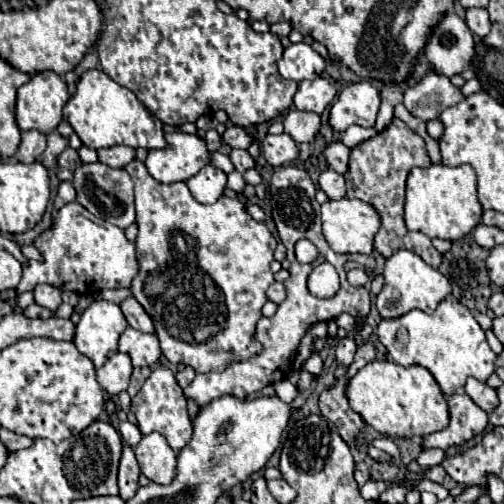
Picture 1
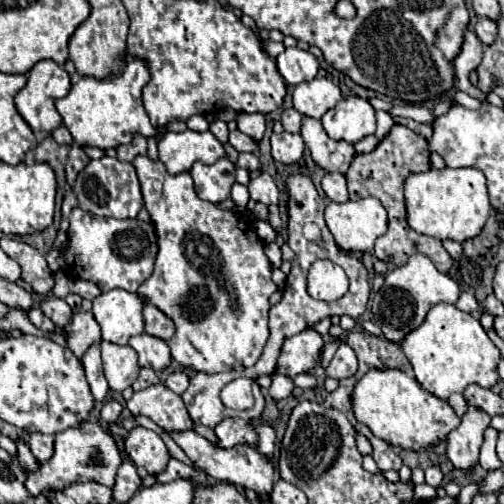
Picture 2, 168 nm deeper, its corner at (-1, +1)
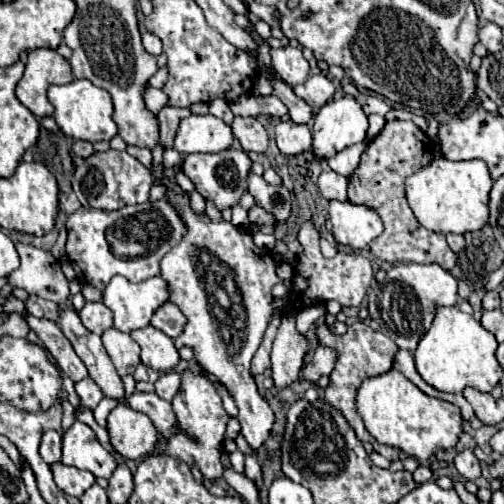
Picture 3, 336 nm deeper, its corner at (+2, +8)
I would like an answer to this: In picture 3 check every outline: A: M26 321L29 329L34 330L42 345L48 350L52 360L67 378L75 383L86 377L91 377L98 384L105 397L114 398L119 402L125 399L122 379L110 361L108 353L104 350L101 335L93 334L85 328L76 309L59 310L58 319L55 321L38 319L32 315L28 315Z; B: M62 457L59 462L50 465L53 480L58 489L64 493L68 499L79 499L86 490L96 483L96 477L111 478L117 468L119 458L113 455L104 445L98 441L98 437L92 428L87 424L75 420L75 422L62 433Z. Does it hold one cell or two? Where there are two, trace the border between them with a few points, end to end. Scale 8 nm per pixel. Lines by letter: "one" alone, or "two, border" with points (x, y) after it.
A: two, border (55, 321), (54, 323), (85, 366), (89, 376)
B: two, border (59, 462), (86, 469), (95, 477)

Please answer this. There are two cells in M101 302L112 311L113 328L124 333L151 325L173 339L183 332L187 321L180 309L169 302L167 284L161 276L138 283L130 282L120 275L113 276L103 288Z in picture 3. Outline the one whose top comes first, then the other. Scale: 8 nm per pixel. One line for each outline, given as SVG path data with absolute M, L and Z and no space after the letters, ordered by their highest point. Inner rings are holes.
M116 275L103 288L101 302L112 311L113 328L124 333L150 325L150 319L159 306L169 301L167 284L161 276L155 276L142 282L133 283L126 278Z
M166 301L155 310L152 319L150 319L150 325L173 339L183 332L186 321L187 319L180 309L172 302Z

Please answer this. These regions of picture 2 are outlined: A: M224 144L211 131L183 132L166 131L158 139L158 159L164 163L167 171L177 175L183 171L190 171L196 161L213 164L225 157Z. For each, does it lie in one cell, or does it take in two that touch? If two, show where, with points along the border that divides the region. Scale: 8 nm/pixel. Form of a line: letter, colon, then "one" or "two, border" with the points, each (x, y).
A: one

